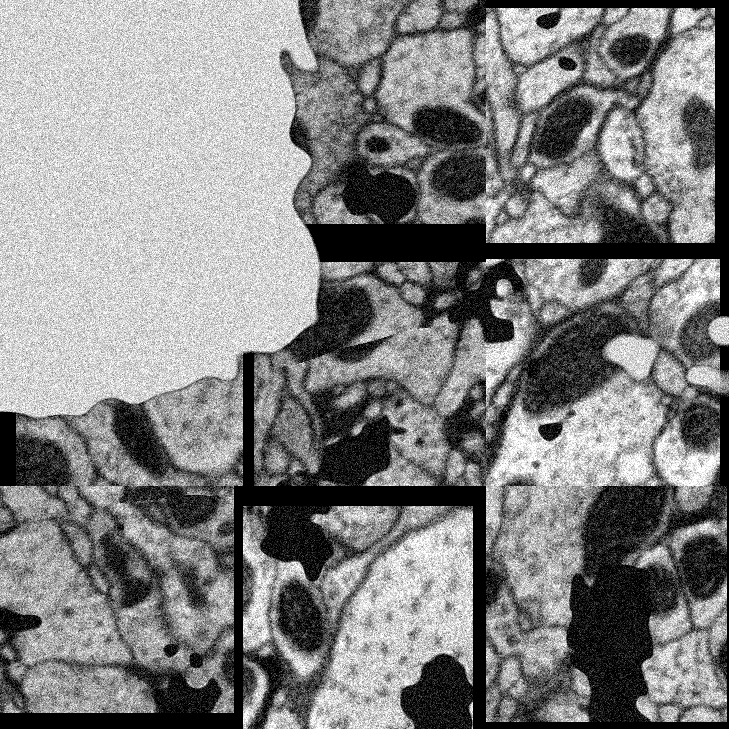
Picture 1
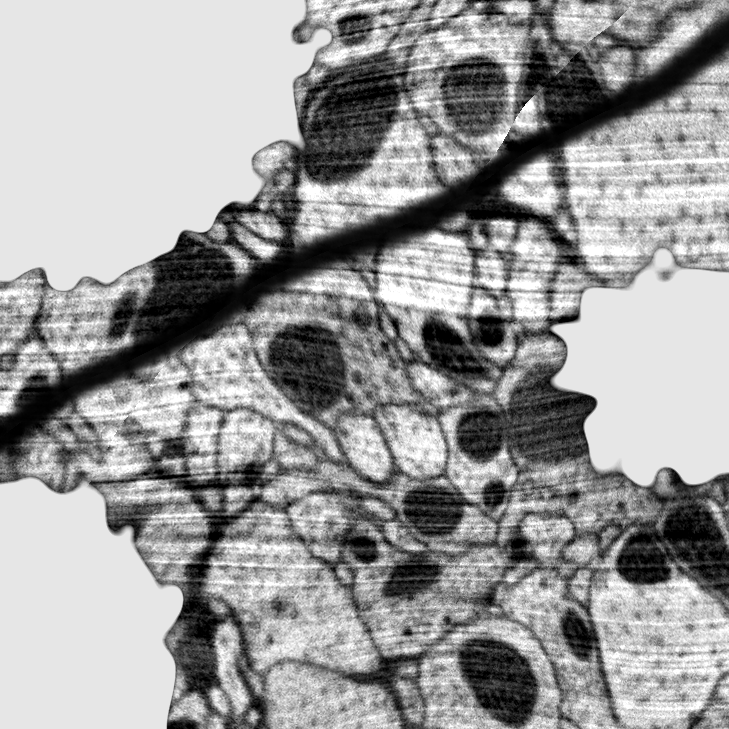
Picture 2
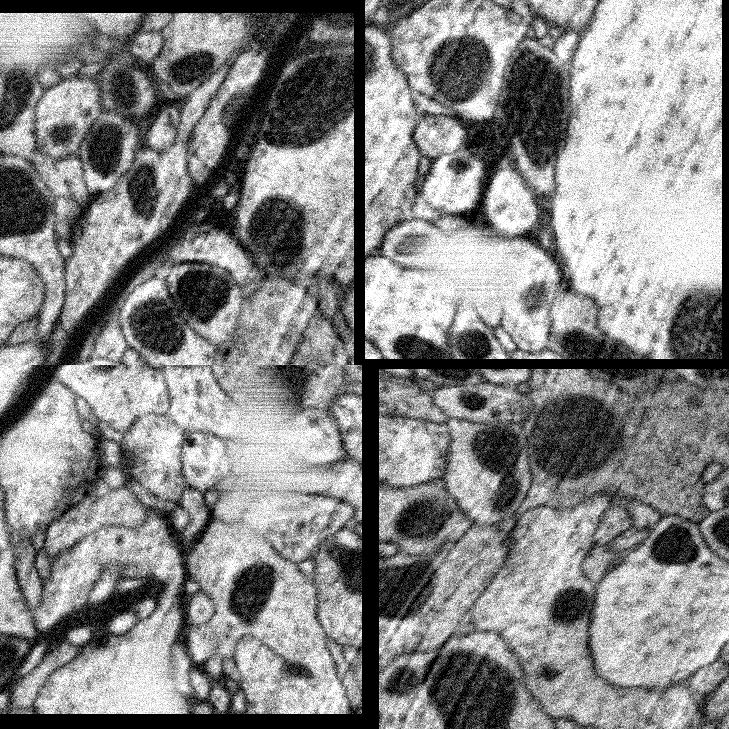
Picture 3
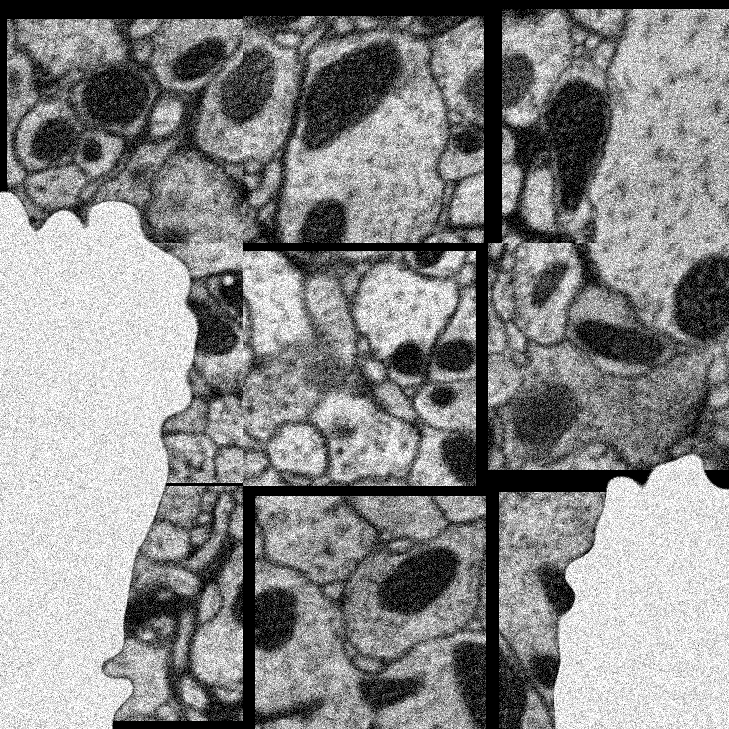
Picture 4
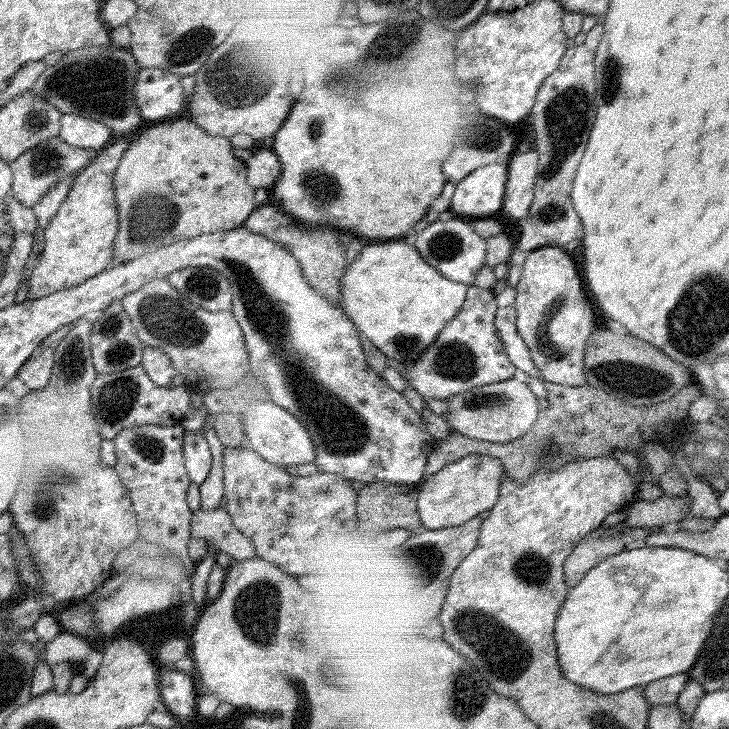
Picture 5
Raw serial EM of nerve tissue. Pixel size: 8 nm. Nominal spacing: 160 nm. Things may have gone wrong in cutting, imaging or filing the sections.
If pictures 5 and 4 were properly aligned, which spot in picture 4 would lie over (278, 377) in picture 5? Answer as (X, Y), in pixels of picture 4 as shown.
(283, 391)

